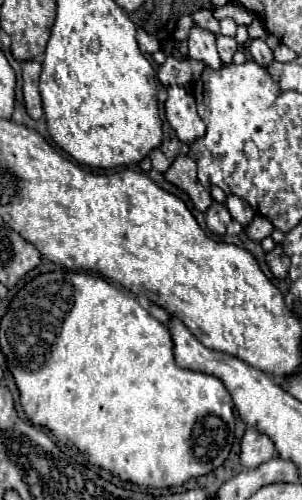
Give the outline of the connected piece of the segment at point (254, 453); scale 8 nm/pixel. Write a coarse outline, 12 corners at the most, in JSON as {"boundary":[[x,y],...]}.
{"boundary":[[257,429],[241,439],[241,465],[255,469],[277,455]]}

